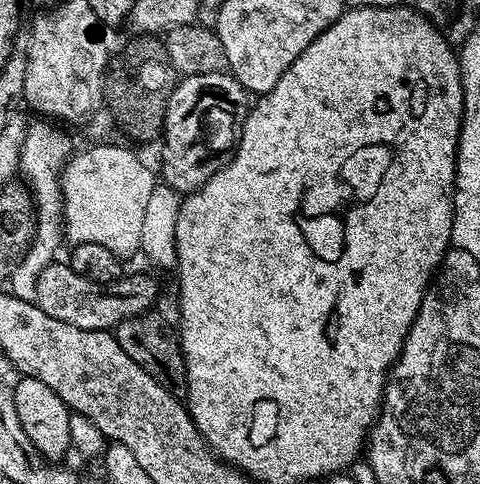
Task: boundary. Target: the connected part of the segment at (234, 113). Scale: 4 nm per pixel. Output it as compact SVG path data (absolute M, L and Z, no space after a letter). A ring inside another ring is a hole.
M232 72L195 74L176 81L167 102L161 146L160 179L176 192L188 194L211 178L237 151L241 131L251 107L251 93Z

